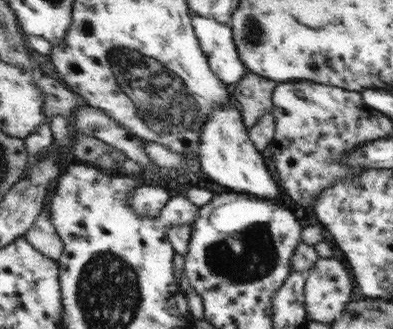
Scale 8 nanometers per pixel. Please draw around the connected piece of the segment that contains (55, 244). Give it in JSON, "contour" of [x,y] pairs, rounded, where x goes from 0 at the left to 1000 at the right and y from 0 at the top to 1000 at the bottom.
{"contour":[[[150,538],[140,541],[130,553],[130,565],[125,565],[125,590],[115,602],[115,632],[109,632],[112,644],[94,666],[84,693],[66,711],[66,720],[99,757],[99,766],[117,772],[125,784],[140,787],[142,793],[155,790],[155,781],[165,772],[168,748],[160,720],[148,708],[140,681],[135,681],[122,626],[132,611]]]}

